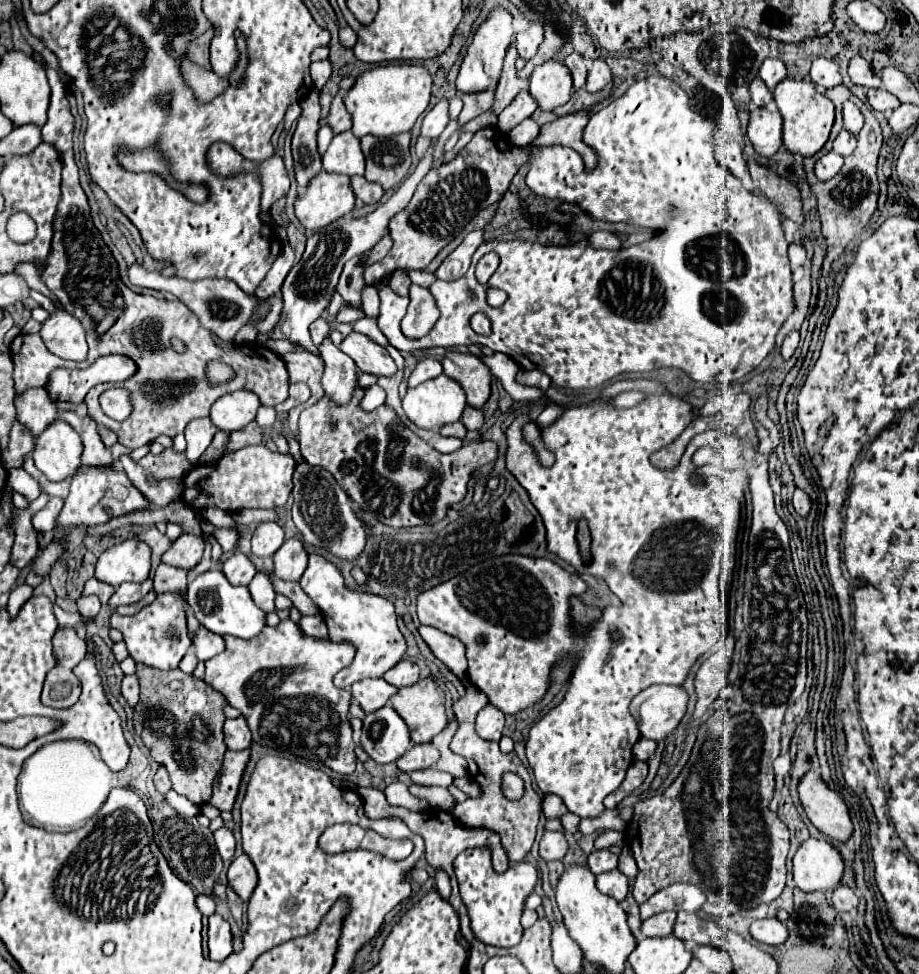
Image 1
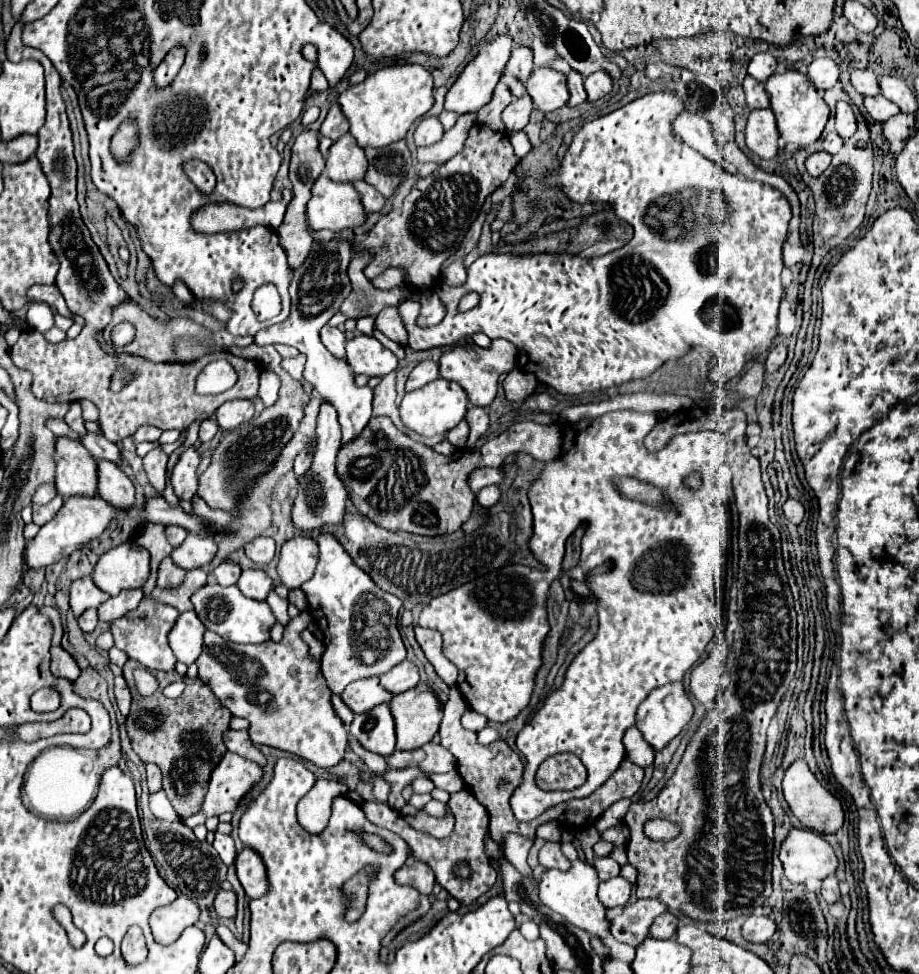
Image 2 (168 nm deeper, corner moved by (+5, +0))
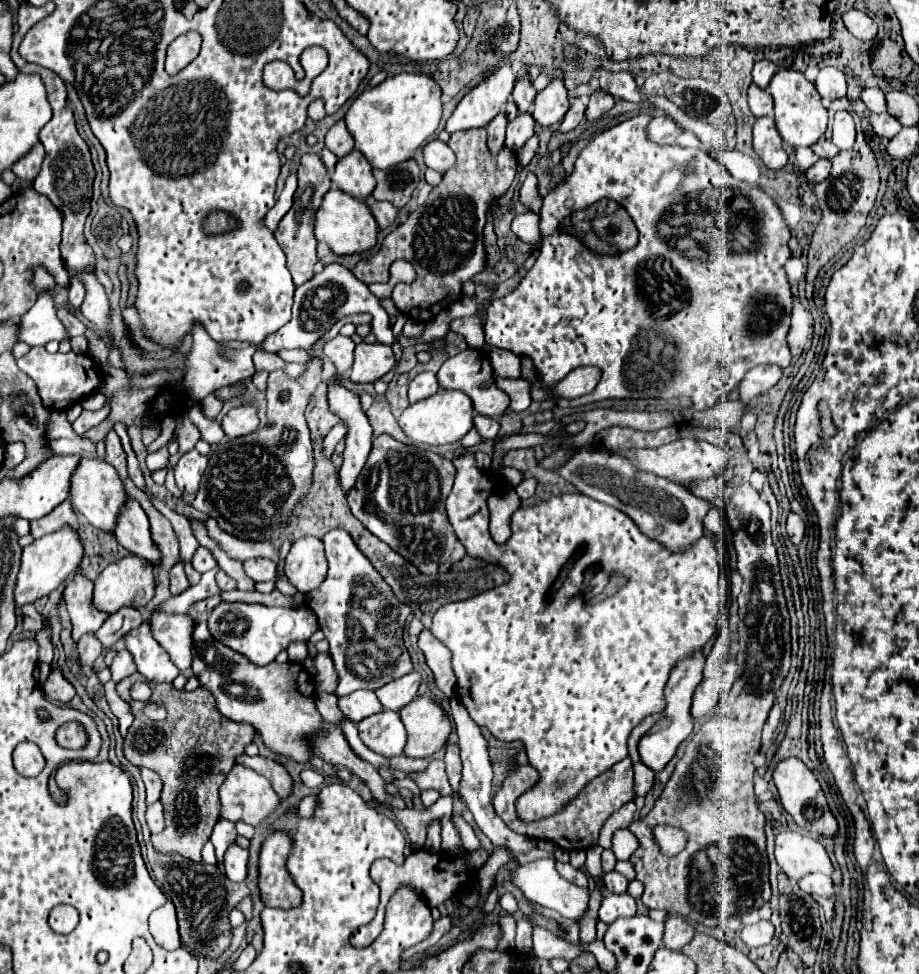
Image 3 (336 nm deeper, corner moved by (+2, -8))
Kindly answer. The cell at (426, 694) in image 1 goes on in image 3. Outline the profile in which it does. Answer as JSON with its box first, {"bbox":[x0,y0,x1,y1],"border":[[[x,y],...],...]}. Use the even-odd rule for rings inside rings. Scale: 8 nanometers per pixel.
{"bbox":[400,697,452,757],"border":[[[416,697],[400,709],[400,717],[408,735],[404,747],[408,757],[432,757],[444,747],[452,729],[446,711],[430,697]]]}

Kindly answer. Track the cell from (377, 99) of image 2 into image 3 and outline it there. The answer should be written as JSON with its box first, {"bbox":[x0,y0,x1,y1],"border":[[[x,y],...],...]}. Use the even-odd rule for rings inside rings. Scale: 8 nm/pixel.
{"bbox":[344,73,442,169],"border":[[[400,73],[366,89],[352,101],[344,117],[348,131],[356,141],[356,149],[370,161],[372,167],[378,169],[410,159],[440,123],[440,95],[442,91],[434,79],[416,73]]]}

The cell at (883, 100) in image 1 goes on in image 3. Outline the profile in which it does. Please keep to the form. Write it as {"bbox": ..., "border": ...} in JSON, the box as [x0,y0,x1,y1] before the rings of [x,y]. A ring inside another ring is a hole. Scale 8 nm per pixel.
{"bbox":[870,113,900,139],"border":[[[880,113],[880,115],[870,115],[870,123],[872,123],[872,129],[878,137],[886,137],[886,139],[892,139],[900,129],[900,121],[898,119],[892,119],[892,115],[888,113]]]}

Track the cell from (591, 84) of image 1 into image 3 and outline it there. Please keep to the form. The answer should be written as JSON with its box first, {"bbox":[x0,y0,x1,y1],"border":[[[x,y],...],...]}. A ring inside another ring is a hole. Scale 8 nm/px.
{"bbox":[586,91,614,119],"border":[[[594,91],[590,95],[588,101],[588,109],[586,109],[586,119],[598,119],[600,115],[604,115],[606,111],[610,111],[614,107],[614,97],[608,95],[606,91]]]}

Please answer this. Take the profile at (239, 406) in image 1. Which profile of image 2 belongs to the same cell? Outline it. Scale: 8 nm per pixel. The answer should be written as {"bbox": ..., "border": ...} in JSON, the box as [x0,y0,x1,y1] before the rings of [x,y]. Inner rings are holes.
{"bbox":[215,399,255,431],"border":[[[233,399],[223,403],[217,411],[215,411],[215,419],[219,423],[221,429],[231,431],[237,429],[241,423],[247,423],[255,413],[253,401],[249,399]]]}

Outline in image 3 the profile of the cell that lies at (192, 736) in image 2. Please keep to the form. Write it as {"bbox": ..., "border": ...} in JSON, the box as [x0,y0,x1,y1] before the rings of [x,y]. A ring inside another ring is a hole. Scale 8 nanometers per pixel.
{"bbox":[116,673,256,861],"border":[[[140,673],[122,679],[116,689],[124,701],[132,705],[134,723],[124,739],[124,755],[130,763],[138,767],[148,767],[156,771],[162,781],[162,805],[166,815],[166,829],[152,835],[152,843],[162,853],[180,853],[186,859],[200,861],[202,845],[210,839],[212,827],[218,821],[220,801],[218,787],[224,783],[226,773],[232,769],[236,755],[244,753],[244,747],[254,741],[256,733],[248,723],[236,723],[216,709],[214,697],[208,689],[198,687],[192,693],[178,691],[172,683],[152,683],[150,703],[160,703],[166,707],[166,721],[154,723],[144,717],[144,701],[134,701],[130,697],[130,687],[136,681],[146,681]]]}

